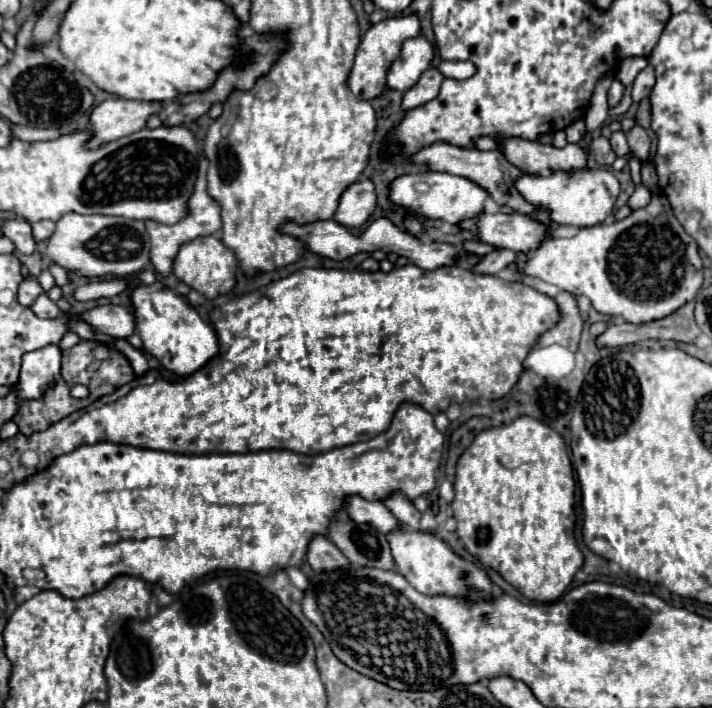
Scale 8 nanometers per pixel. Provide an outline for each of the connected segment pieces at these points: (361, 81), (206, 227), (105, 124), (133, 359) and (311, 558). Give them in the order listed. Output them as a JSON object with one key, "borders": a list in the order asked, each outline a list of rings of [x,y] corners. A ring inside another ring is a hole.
{"borders":[[[[404,14],[404,16],[392,16],[378,24],[372,24],[370,30],[362,36],[360,46],[356,50],[354,68],[348,78],[348,86],[352,88],[352,94],[362,100],[372,100],[374,96],[382,94],[386,88],[386,72],[392,66],[392,62],[398,58],[402,50],[402,42],[408,38],[416,38],[420,34],[420,18],[418,14]]],[[[204,158],[200,162],[200,168],[198,168],[198,180],[196,180],[196,186],[194,186],[194,194],[188,202],[188,208],[190,208],[190,214],[186,218],[182,218],[180,222],[168,226],[168,224],[160,224],[160,222],[154,222],[154,220],[146,220],[146,232],[150,236],[150,262],[154,264],[154,270],[162,276],[168,276],[172,272],[172,262],[180,250],[182,244],[198,238],[198,236],[212,236],[216,234],[220,228],[222,228],[222,220],[220,220],[220,204],[208,194],[206,190],[206,170],[208,170],[208,160]]],[[[126,98],[104,100],[90,116],[94,138],[88,142],[90,148],[98,148],[106,142],[130,136],[146,126],[152,114],[158,114],[162,102],[136,102]]],[[[118,338],[116,342],[112,340],[112,346],[114,346],[116,350],[120,350],[120,352],[128,358],[128,362],[132,364],[132,368],[134,368],[134,372],[136,372],[138,376],[142,376],[142,374],[148,370],[148,360],[146,360],[146,356],[144,356],[138,348],[134,348],[126,338]]],[[[316,536],[308,548],[308,564],[314,572],[328,572],[338,568],[350,568],[350,560],[324,536]]]]}

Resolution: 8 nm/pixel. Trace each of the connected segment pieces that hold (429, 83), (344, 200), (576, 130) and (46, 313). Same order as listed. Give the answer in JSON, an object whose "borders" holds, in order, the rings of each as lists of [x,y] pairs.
{"borders":[[[[428,68],[420,80],[404,92],[404,98],[402,98],[402,110],[412,110],[412,108],[418,108],[430,100],[434,100],[440,92],[440,84],[442,84],[444,76],[440,74],[438,68]]],[[[368,178],[358,180],[342,192],[332,220],[336,220],[346,228],[358,228],[374,212],[374,204],[376,204],[376,192],[372,180]]],[[[583,118],[578,119],[567,126],[565,132],[568,143],[578,143],[583,136],[584,130],[585,121]]],[[[40,294],[32,306],[32,312],[38,316],[38,318],[58,318],[62,312],[60,308],[56,306],[56,302],[52,302],[46,294]]]]}

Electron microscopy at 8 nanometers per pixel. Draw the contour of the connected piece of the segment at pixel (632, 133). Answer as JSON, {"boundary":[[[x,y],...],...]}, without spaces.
{"boundary":[[[636,124],[632,130],[626,132],[626,138],[628,138],[628,146],[630,146],[628,156],[638,158],[640,162],[648,160],[648,156],[650,156],[650,136],[648,136],[648,132],[642,126]]]}

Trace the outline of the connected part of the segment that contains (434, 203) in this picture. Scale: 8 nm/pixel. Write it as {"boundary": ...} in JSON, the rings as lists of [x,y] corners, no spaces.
{"boundary":[[[425,170],[421,174],[406,174],[392,182],[390,200],[398,206],[410,208],[426,218],[440,218],[450,224],[460,224],[466,218],[478,218],[484,212],[488,192],[468,178],[460,178],[446,172]]]}

